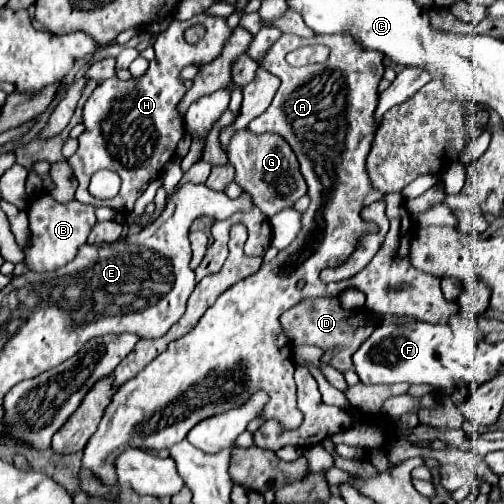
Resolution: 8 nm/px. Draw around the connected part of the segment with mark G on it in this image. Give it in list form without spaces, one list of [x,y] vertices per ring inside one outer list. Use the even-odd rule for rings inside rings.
[[[247,129],[237,131],[229,143],[227,151],[229,163],[237,169],[235,181],[253,195],[255,205],[267,215],[273,217],[277,211],[291,207],[299,197],[307,193],[307,183],[299,171],[299,163],[287,141],[279,135],[253,135]]]

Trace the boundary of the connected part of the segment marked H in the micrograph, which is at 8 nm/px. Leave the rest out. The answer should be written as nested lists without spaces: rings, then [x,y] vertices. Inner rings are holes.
[[[209,13],[195,15],[189,21],[173,19],[169,27],[155,39],[155,59],[149,61],[149,69],[143,79],[131,77],[129,81],[121,81],[119,77],[111,77],[97,85],[97,89],[91,93],[83,107],[85,131],[79,135],[79,149],[69,159],[69,163],[75,171],[75,177],[79,179],[79,185],[89,185],[91,175],[99,169],[111,169],[121,177],[123,183],[119,195],[111,201],[99,201],[101,205],[129,213],[137,197],[141,197],[145,187],[157,179],[169,157],[175,155],[175,147],[185,135],[183,117],[177,117],[177,103],[187,91],[181,81],[181,71],[189,65],[211,63],[211,59],[223,51],[231,31],[233,29],[227,25],[227,17]],[[197,23],[205,25],[207,33],[199,43],[189,45],[183,39],[183,33],[187,27]]]

